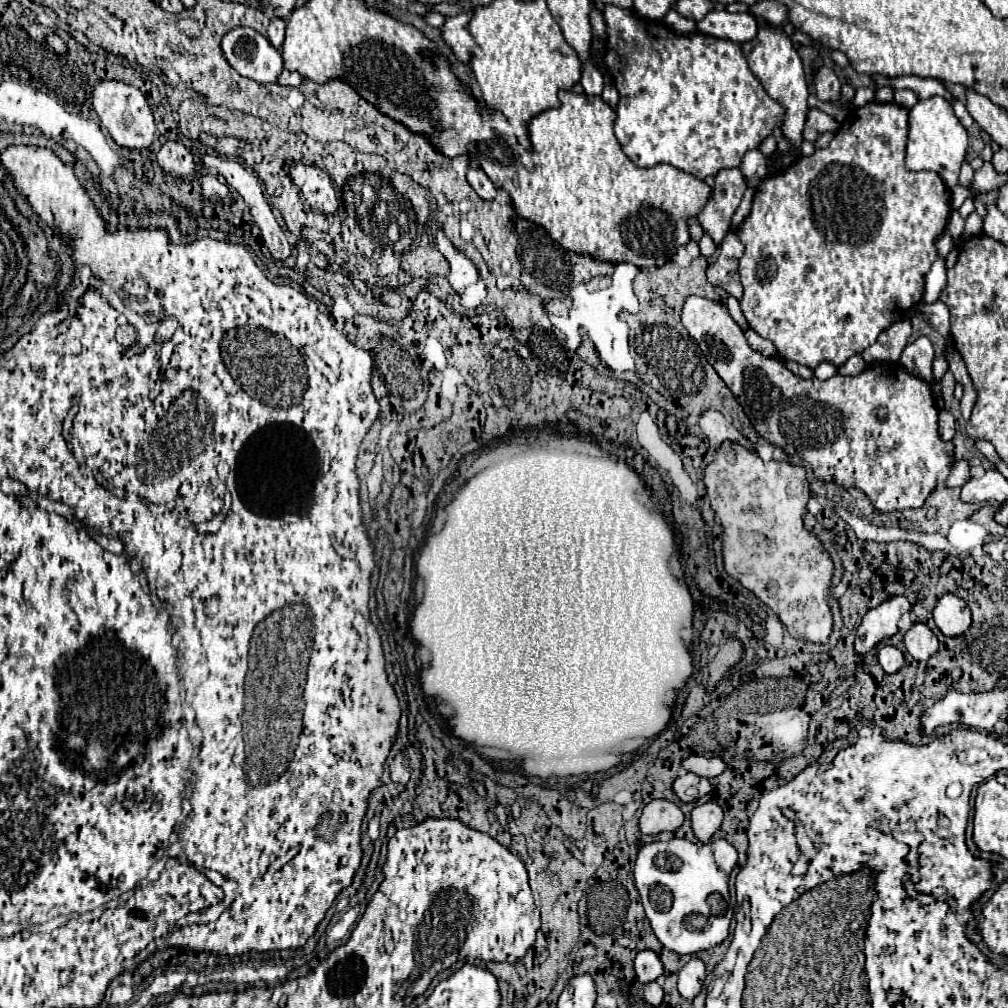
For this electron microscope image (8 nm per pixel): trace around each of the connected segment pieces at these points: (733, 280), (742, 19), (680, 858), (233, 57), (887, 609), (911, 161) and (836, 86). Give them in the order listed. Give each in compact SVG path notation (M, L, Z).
M730 232L718 250L718 260L708 266L706 276L714 286L722 286L730 296L742 296L742 284L738 278L738 260L744 254L744 244L740 244L738 236Z
M710 12L704 20L698 22L698 32L704 32L708 36L732 40L736 44L744 44L752 40L758 32L758 22L748 12Z
M686 838L644 844L638 852L634 878L646 916L656 938L678 954L714 948L728 936L732 912L728 908L728 880L738 862L736 848L724 838L696 844Z
M234 28L222 38L222 52L230 66L244 78L260 84L278 82L282 74L282 56L268 40L252 28Z
M894 596L864 614L854 640L854 650L858 656L870 652L882 640L898 632L898 620L910 610L910 602L904 596Z
M932 96L928 100L920 100L910 110L910 132L908 132L908 148L906 148L906 168L908 170L932 170L938 172L948 188L958 184L960 166L966 158L968 136L966 128L954 116L952 104L940 96Z
M818 68L816 74L816 96L822 102L838 102L840 100L840 82L836 78L836 74L830 68Z

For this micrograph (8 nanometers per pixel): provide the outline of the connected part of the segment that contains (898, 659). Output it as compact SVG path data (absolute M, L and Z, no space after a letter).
M882 646L878 652L878 662L886 674L896 674L904 666L904 654L894 646Z

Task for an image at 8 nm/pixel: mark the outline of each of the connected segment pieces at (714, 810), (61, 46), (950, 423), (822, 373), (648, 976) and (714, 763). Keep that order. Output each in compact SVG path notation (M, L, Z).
M714 800L696 806L692 810L692 828L694 828L694 834L702 842L708 842L712 838L712 834L720 828L722 816L724 816L724 812L718 806L718 802L714 802Z
M52 32L52 34L46 34L46 42L48 42L48 46L56 52L56 54L66 54L68 52L68 46L66 46L66 42L56 34L56 32Z
M946 408L940 410L940 422L938 424L940 424L940 436L944 440L952 440L952 436L954 436L954 416Z
M824 361L814 370L814 375L816 378L820 378L820 380L827 380L836 375L837 371L838 369L834 364Z
M642 950L642 952L638 952L638 956L634 960L634 970L636 970L638 980L642 984L646 984L646 982L654 982L658 976L662 976L664 966L662 966L662 960L656 952Z
M690 756L684 760L684 770L698 774L698 776L706 776L706 778L714 778L718 774L722 774L726 770L726 762L720 756L714 758L704 758L704 756Z

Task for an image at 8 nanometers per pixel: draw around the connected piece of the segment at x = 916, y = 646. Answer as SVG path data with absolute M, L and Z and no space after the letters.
M916 622L904 634L904 644L906 644L906 650L916 660L928 660L932 654L938 652L938 638L936 638L936 634L926 624L920 624L920 622Z

